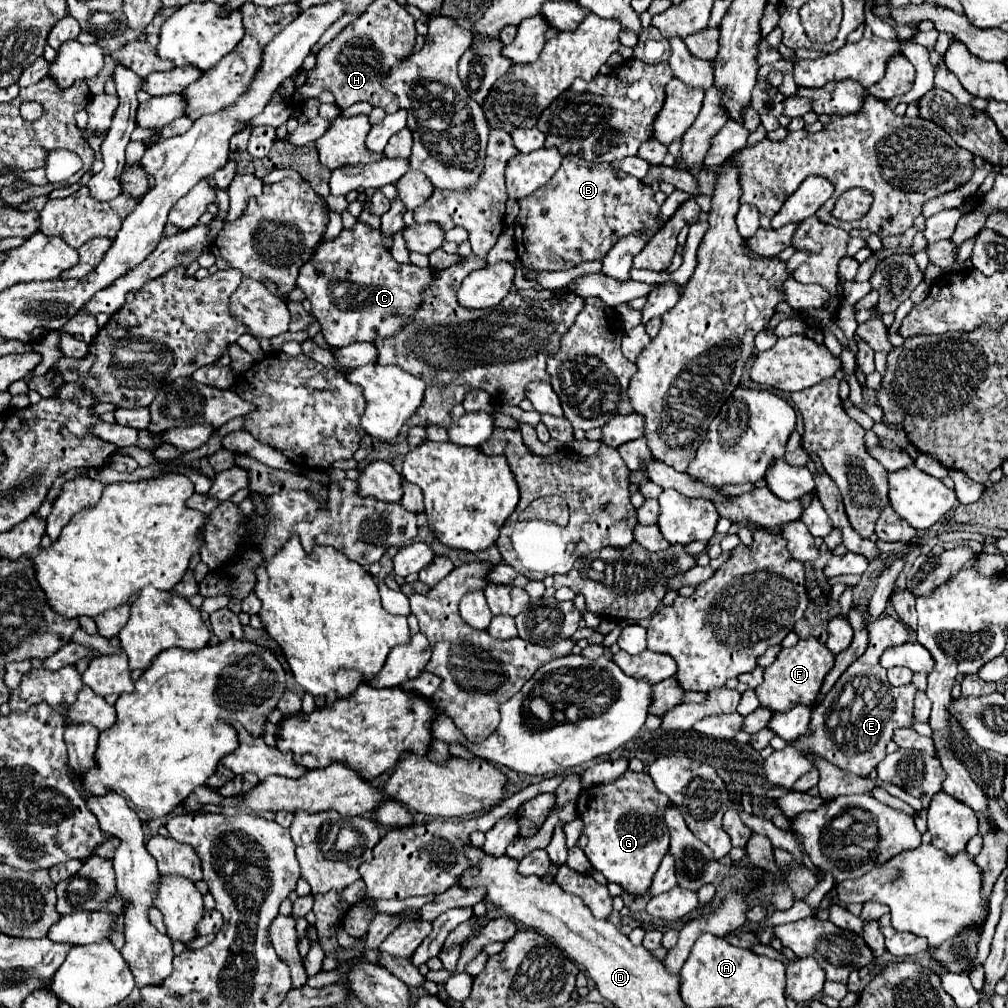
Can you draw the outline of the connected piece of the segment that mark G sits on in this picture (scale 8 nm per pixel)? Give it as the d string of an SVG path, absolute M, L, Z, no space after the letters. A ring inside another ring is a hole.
M626 771L614 783L588 787L580 793L576 803L578 817L584 821L584 831L576 845L608 881L618 883L630 895L646 895L670 843L664 823L664 809L668 803L670 799L658 793L648 773Z

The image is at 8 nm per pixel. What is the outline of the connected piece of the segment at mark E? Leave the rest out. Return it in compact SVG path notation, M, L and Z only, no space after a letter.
M856 607L848 613L848 623L854 631L866 629L870 633L870 645L864 655L858 657L836 681L830 693L812 709L810 733L806 737L798 737L798 741L790 743L782 751L774 751L768 759L764 759L764 777L774 783L790 789L804 773L814 769L814 761L806 757L806 753L818 755L840 769L846 769L858 777L870 775L878 763L886 757L886 745L892 741L894 729L912 727L914 723L914 695L916 687L898 687L894 689L890 681L886 681L886 669L880 665L880 655L884 649L894 645L904 645L910 641L912 631L906 629L900 621L892 617L882 617L878 623L870 623Z

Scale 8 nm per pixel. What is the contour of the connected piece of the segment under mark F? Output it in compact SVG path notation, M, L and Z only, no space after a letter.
M816 637L800 639L794 647L782 647L776 661L770 667L766 667L764 683L756 687L760 705L770 707L772 711L786 711L794 703L802 703L802 705L816 703L822 681L826 673L832 669L832 665L834 665L834 655Z

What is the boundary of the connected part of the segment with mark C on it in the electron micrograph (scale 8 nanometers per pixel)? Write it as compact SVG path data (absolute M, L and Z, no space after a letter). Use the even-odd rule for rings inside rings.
M358 221L352 229L342 229L334 241L318 245L314 257L302 265L296 287L302 289L312 303L312 313L322 327L324 341L328 345L344 347L352 341L376 341L378 337L394 337L394 333L398 333L398 329L402 329L402 325L414 317L418 305L422 305L422 289L426 289L430 281L434 281L434 271L430 267L398 263L382 245L382 233Z

